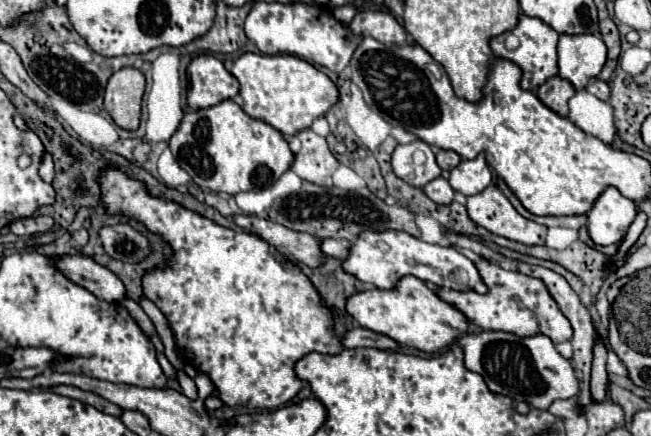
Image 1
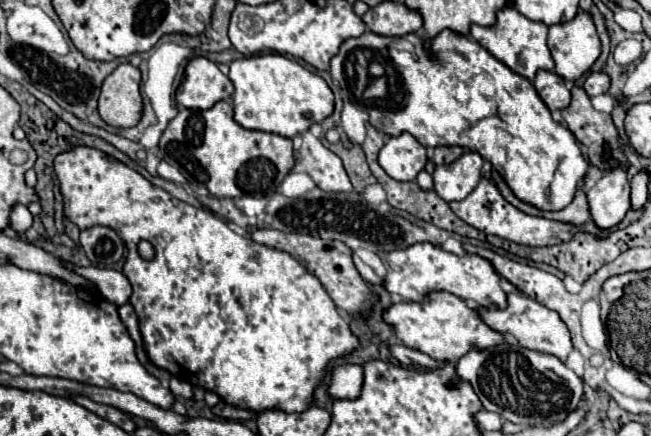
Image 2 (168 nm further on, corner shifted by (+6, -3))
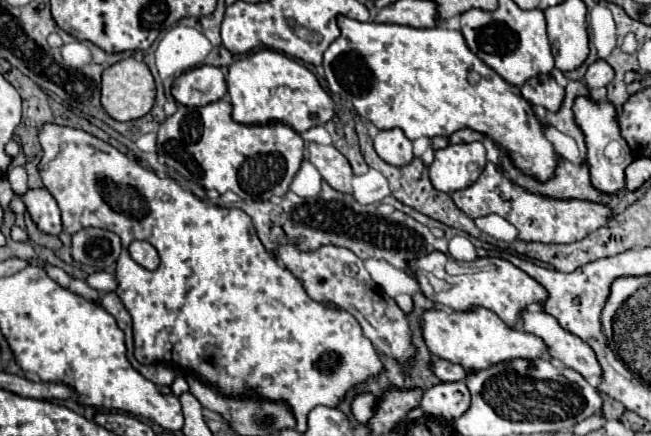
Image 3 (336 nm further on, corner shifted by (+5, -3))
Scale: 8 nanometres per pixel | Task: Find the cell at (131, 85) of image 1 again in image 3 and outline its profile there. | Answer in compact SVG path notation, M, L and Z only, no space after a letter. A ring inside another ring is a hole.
M133 57L123 59L109 69L103 71L103 85L101 85L101 105L109 117L115 121L133 121L147 115L155 101L155 83L149 67L143 61L135 61Z

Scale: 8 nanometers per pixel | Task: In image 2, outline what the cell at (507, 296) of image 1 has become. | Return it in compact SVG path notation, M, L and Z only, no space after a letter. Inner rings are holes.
M510 293L508 295L508 307L504 311L492 311L492 309L480 309L480 315L484 319L484 323L488 327L492 327L494 331L500 333L508 333L512 335L518 343L522 343L526 349L534 349L540 353L550 353L556 355L560 361L566 361L568 355L572 353L572 341L570 341L570 331L564 325L564 321L560 319L560 315L540 303L536 303L534 299L526 297L526 295L516 295Z

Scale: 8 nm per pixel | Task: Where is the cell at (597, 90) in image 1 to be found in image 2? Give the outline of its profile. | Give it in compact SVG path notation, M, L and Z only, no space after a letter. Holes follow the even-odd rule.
M600 71L600 73L590 73L590 75L586 77L586 81L584 81L584 91L586 91L590 97L600 95L600 93L606 93L608 87L610 87L610 77L608 77L604 71Z

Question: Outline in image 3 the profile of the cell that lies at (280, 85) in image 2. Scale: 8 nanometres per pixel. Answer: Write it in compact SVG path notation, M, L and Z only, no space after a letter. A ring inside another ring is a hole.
M261 49L253 55L247 55L233 65L229 65L229 75L227 75L227 89L233 105L233 119L241 125L269 125L269 123L285 123L297 133L303 133L315 125L325 125L329 119L335 115L335 103L329 97L329 93L321 87L317 77L301 63L295 59L271 51L271 49Z

